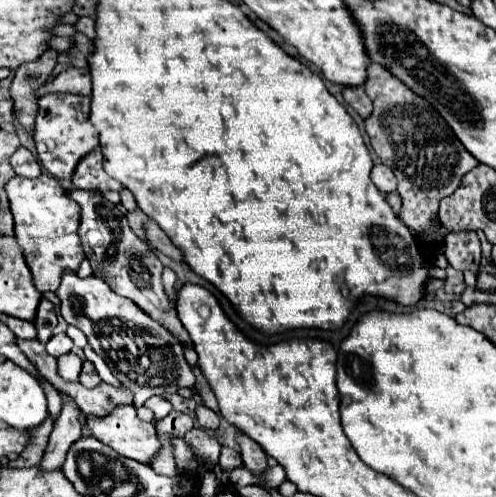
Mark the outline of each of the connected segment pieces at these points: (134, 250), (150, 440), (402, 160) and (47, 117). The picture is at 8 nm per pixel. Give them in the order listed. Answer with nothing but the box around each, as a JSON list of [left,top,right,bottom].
[[69,191,193,347],[87,405,161,465],[363,63,479,241],[33,93,99,179]]

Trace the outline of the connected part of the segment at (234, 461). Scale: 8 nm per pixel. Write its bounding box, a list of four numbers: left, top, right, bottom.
[219,447,241,471]

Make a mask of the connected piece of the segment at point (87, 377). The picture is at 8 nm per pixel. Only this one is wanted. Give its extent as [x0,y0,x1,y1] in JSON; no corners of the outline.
[79,361,101,387]

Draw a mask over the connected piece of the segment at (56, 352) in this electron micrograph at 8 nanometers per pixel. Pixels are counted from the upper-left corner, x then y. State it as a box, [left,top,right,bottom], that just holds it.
[45,333,73,357]

